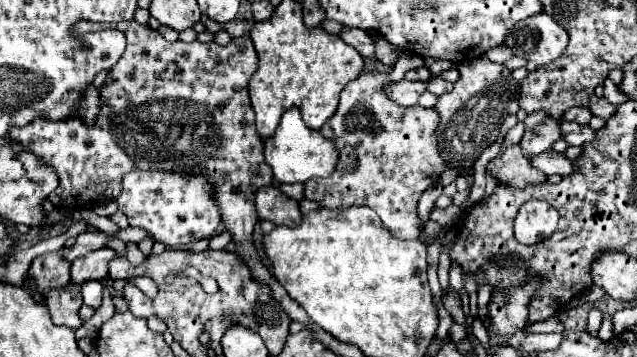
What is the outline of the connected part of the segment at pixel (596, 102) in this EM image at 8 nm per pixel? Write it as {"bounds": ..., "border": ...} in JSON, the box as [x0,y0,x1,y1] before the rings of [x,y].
{"bounds":[590,97,618,119],"border":[[[592,97],[590,99],[590,111],[598,117],[604,117],[604,119],[610,119],[610,115],[614,115],[614,111],[618,109],[618,105],[606,101],[606,97]]]}

